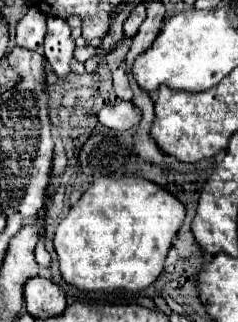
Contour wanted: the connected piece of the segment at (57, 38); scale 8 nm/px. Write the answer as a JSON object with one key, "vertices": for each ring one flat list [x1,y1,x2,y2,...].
{"vertices":[[47,17,45,35,45,59,57,77,69,75,69,63,73,59,75,39,71,37,71,27,61,17]]}

